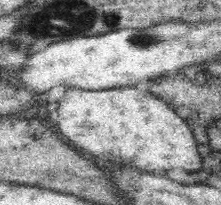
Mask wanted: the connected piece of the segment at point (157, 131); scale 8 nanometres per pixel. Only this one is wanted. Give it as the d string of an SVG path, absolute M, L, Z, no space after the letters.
M68 87L54 120L60 135L67 142L106 160L112 166L132 167L154 174L175 168L195 174L202 168L198 142L188 122L144 87L96 91Z

